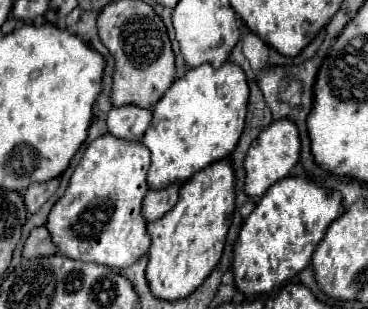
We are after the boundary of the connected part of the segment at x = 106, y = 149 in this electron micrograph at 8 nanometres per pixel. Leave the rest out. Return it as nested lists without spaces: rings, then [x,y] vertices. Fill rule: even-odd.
[[[108,133],[94,139],[84,151],[68,189],[54,203],[46,229],[58,253],[78,261],[90,261],[114,269],[130,267],[150,247],[146,221],[142,221],[142,197],[148,191],[146,173],[150,151],[140,141],[118,141]]]

